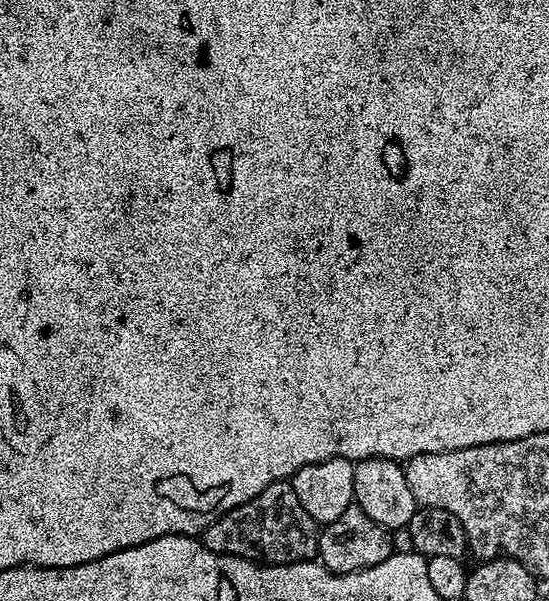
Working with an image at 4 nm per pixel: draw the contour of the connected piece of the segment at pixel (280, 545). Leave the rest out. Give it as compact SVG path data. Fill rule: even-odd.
M291 481L275 482L258 496L246 500L238 508L216 518L202 532L202 541L210 552L229 554L259 562L266 566L281 566L315 559L318 554L318 524L302 508L294 496Z

